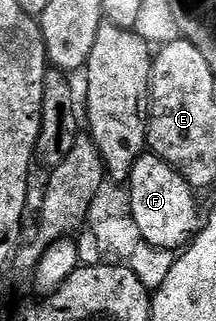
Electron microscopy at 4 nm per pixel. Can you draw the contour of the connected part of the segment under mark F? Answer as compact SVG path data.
M144 152L133 165L126 186L130 188L130 214L141 241L156 243L160 249L173 251L174 242L180 241L181 238L189 239L197 229L200 214L198 218L193 189L179 171L157 155Z

